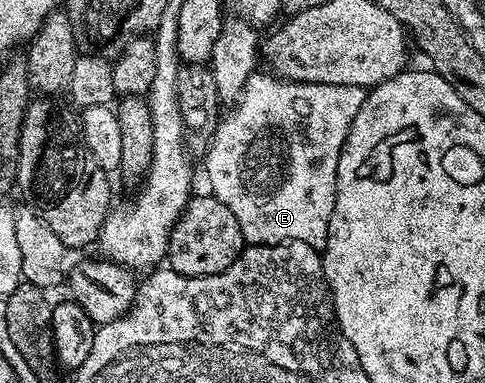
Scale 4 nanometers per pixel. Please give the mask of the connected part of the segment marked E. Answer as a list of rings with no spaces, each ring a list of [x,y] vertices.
[[[256,73],[245,81],[245,89],[232,106],[236,107],[218,120],[205,152],[205,160],[210,194],[229,205],[248,244],[301,241],[316,249],[326,245],[329,217],[333,213],[337,193],[337,161],[353,125],[353,117],[357,117],[357,109],[361,109],[366,96],[367,91],[362,87],[289,83],[270,73]]]

